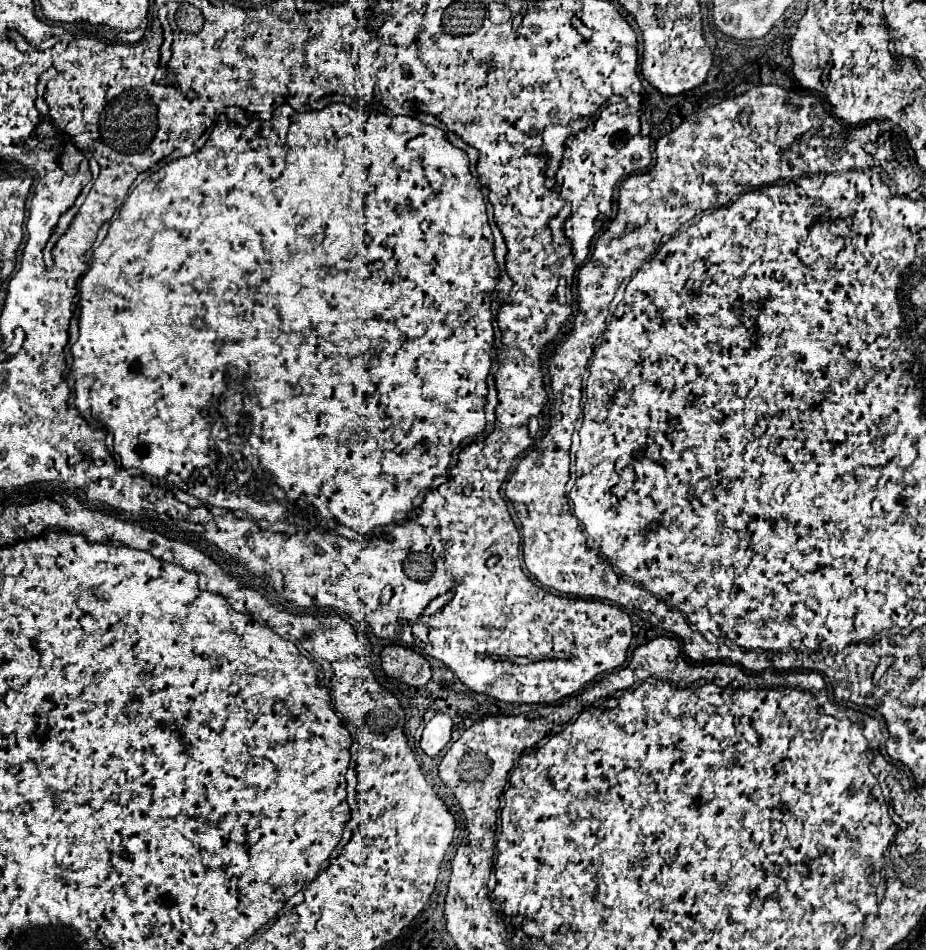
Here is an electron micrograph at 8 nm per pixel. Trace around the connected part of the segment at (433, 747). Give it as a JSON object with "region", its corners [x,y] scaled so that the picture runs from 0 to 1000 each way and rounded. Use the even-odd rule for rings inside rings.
{"region":[[[476,749],[470,752],[457,768],[457,777],[455,777],[457,792],[463,796],[474,794],[481,787],[481,783],[487,779],[487,764],[489,760],[483,752],[476,752]]]}

